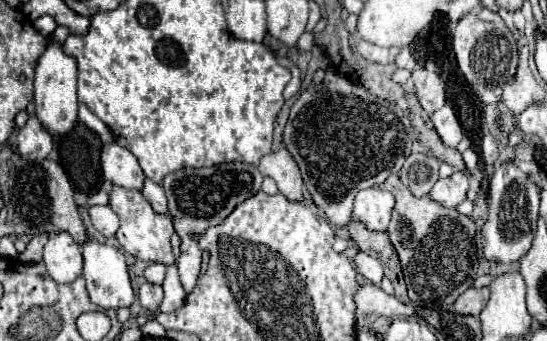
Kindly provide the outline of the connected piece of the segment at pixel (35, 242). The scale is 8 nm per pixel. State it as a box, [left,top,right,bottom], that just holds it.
[18,233,48,263]

